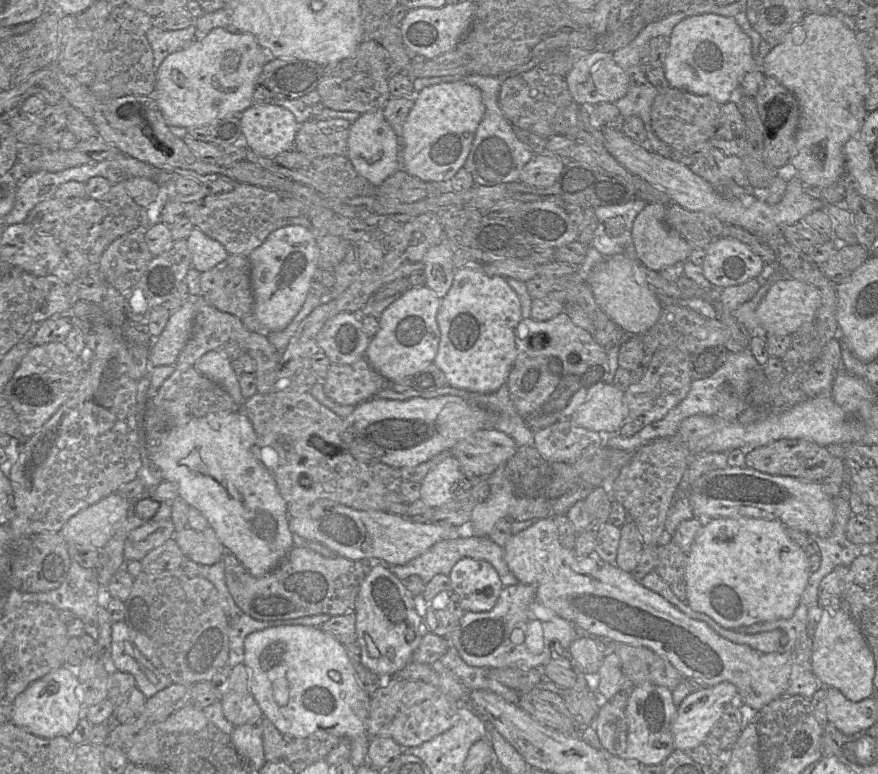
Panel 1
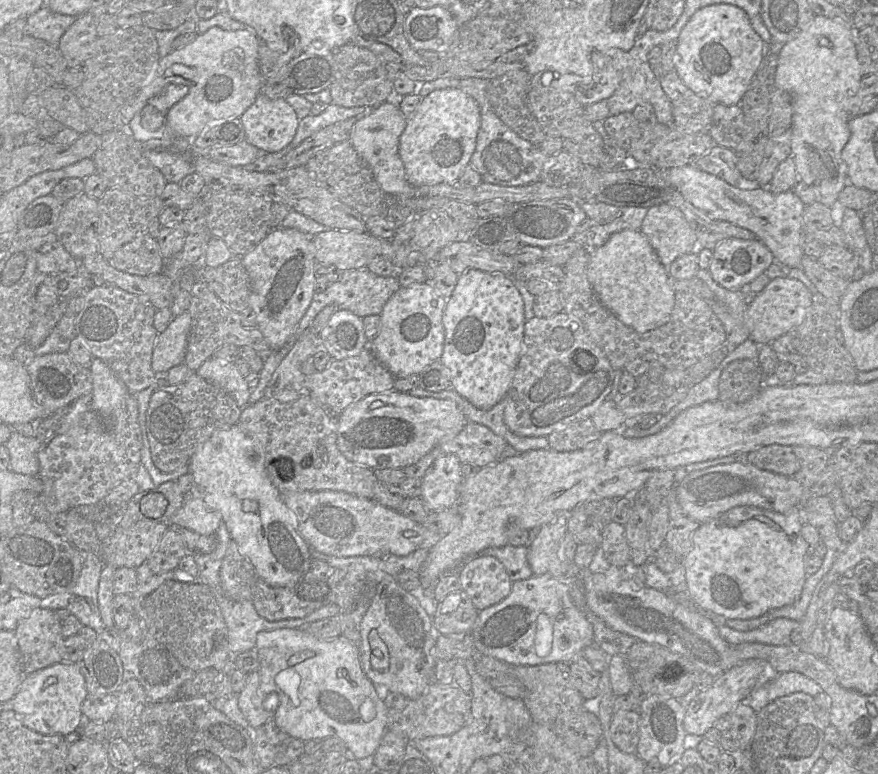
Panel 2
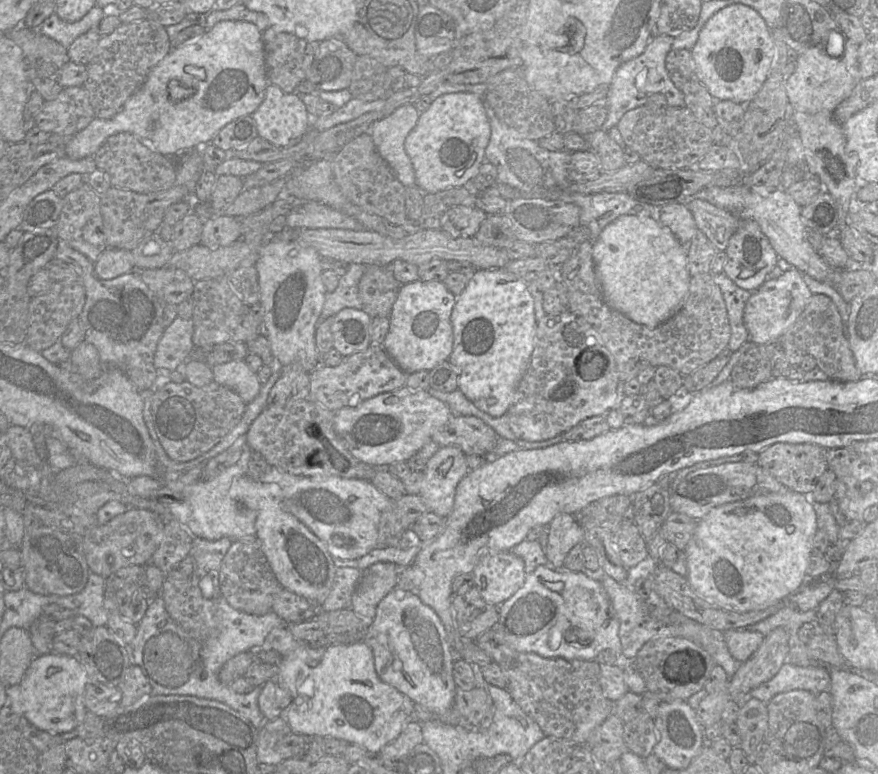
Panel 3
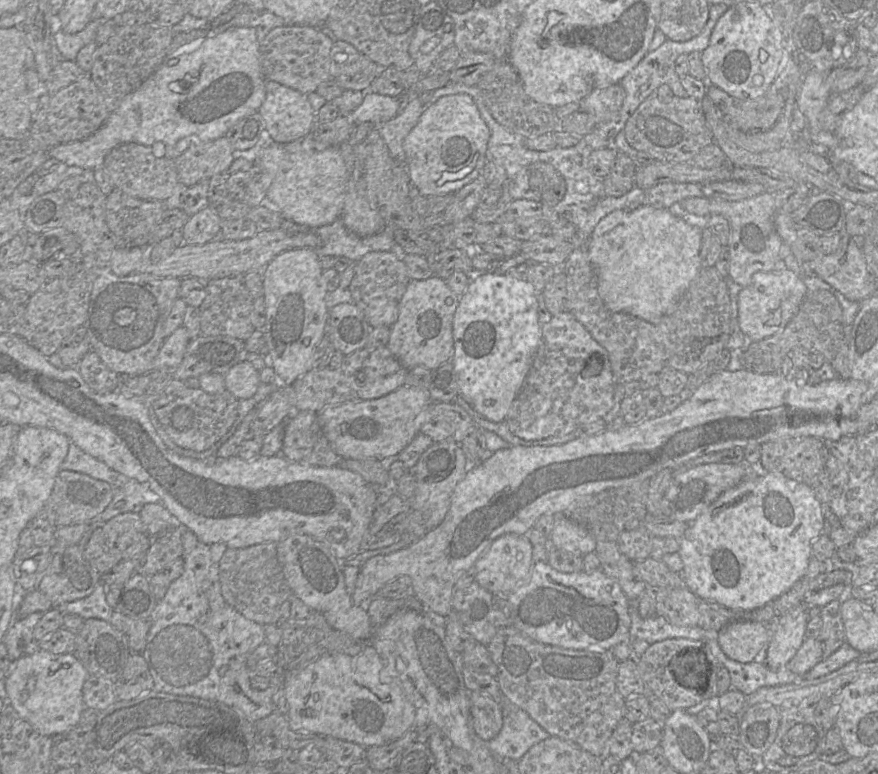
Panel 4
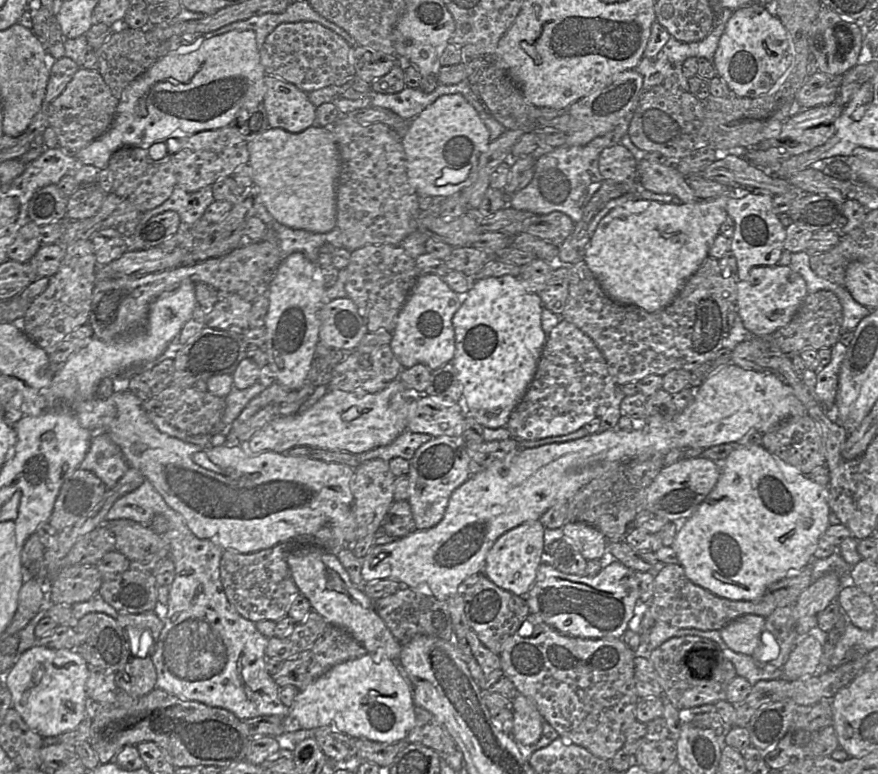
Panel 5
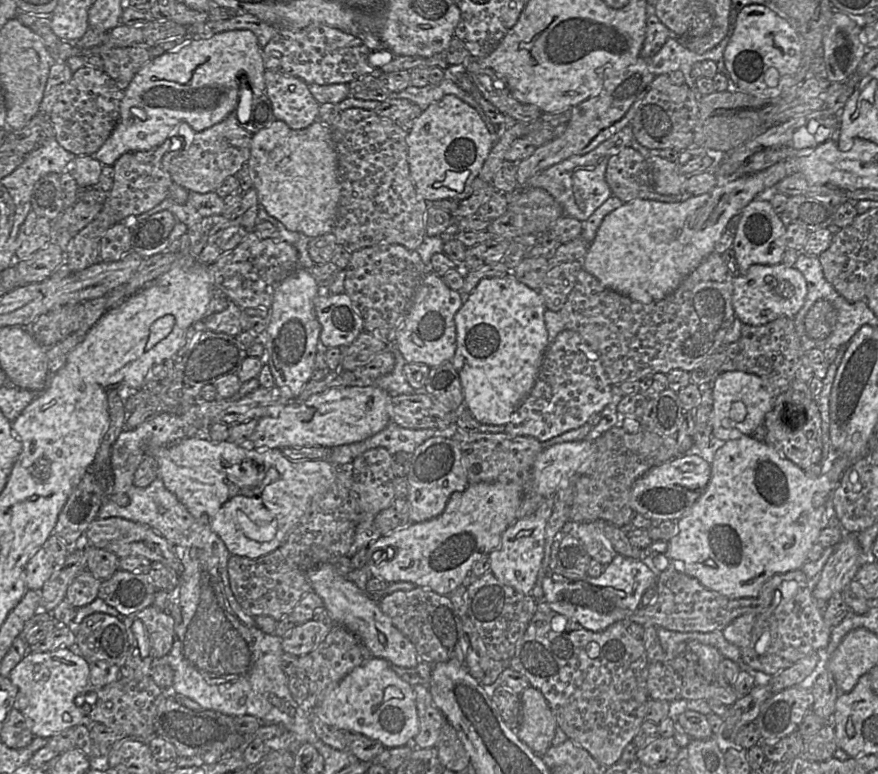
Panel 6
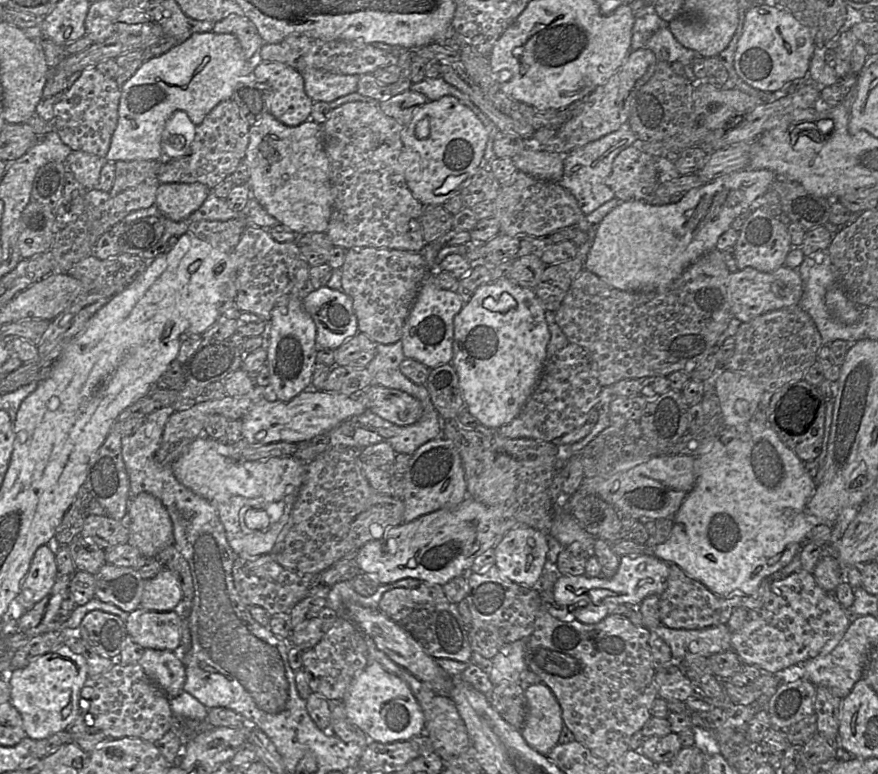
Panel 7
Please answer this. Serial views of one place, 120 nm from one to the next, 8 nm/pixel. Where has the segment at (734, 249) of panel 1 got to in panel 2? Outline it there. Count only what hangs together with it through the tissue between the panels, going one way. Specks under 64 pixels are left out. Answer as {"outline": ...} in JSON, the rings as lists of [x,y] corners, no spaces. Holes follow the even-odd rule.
{"outline":[[[726,238],[715,245],[708,270],[722,287],[741,290],[773,262],[774,255],[758,238]]]}

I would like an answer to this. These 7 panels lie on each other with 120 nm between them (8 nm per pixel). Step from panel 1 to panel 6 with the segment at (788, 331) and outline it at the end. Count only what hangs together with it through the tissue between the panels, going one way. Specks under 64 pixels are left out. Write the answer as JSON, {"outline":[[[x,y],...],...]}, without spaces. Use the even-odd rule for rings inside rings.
{"outline":[[[753,264],[745,275],[733,278],[732,306],[743,324],[759,326],[780,317],[794,318],[801,309],[807,295],[807,282],[794,266]]]}

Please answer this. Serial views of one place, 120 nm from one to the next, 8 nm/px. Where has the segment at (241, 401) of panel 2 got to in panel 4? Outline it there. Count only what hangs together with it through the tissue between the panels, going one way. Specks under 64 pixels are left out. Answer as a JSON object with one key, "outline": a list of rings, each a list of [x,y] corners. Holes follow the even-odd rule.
{"outline":[[[248,361],[231,367],[225,374],[225,387],[239,401],[251,398],[261,383],[259,371]]]}

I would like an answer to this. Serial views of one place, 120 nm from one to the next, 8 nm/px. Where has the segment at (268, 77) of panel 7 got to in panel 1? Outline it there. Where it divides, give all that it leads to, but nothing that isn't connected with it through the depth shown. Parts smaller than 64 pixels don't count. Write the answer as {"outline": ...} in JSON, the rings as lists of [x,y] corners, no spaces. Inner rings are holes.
{"outline":[[[253,104],[241,113],[244,144],[261,157],[275,157],[294,147],[300,124],[289,110]]]}

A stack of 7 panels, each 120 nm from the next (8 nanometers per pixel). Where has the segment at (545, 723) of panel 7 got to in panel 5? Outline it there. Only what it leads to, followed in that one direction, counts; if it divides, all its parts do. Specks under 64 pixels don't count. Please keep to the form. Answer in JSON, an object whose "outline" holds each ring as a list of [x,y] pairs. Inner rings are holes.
{"outline":[[[522,694],[513,699],[512,736],[518,744],[525,747],[535,744],[541,737],[544,721],[530,699]]]}

